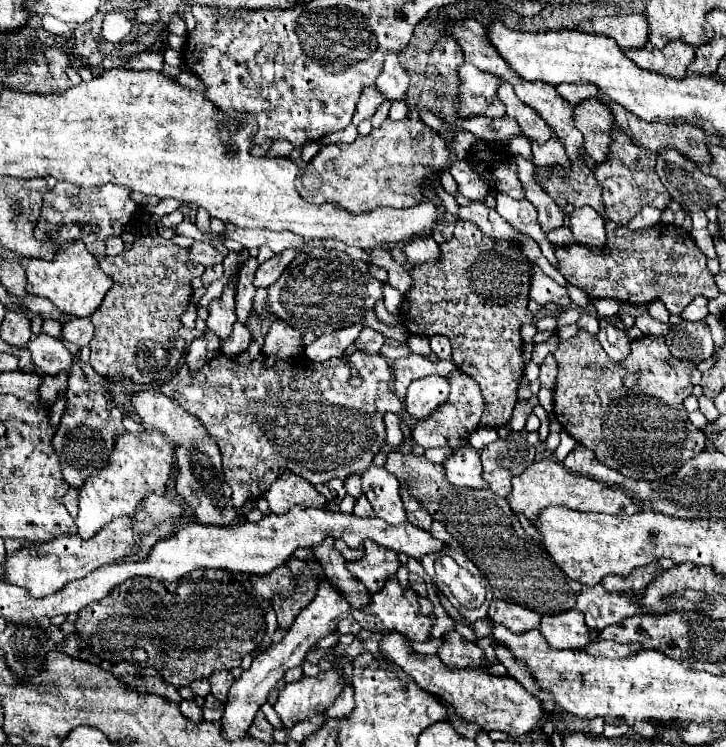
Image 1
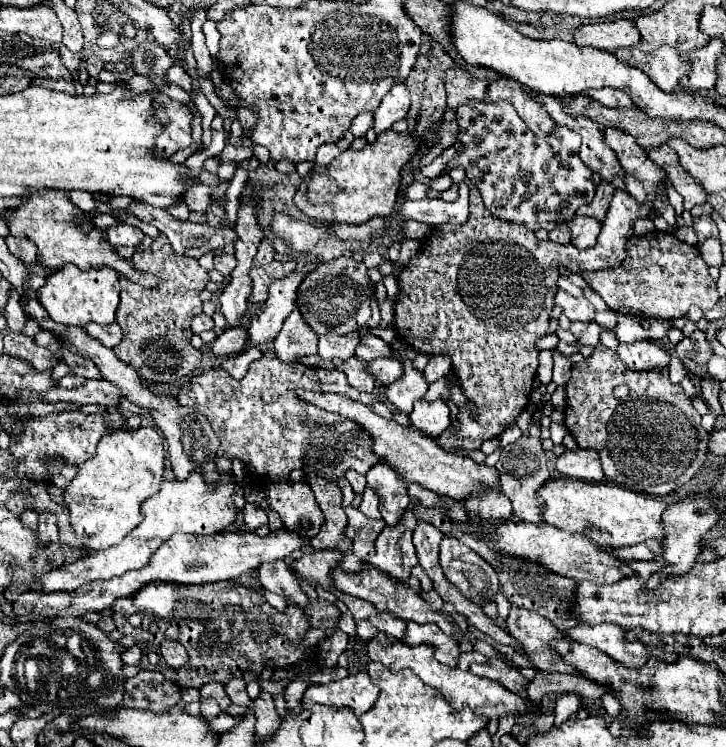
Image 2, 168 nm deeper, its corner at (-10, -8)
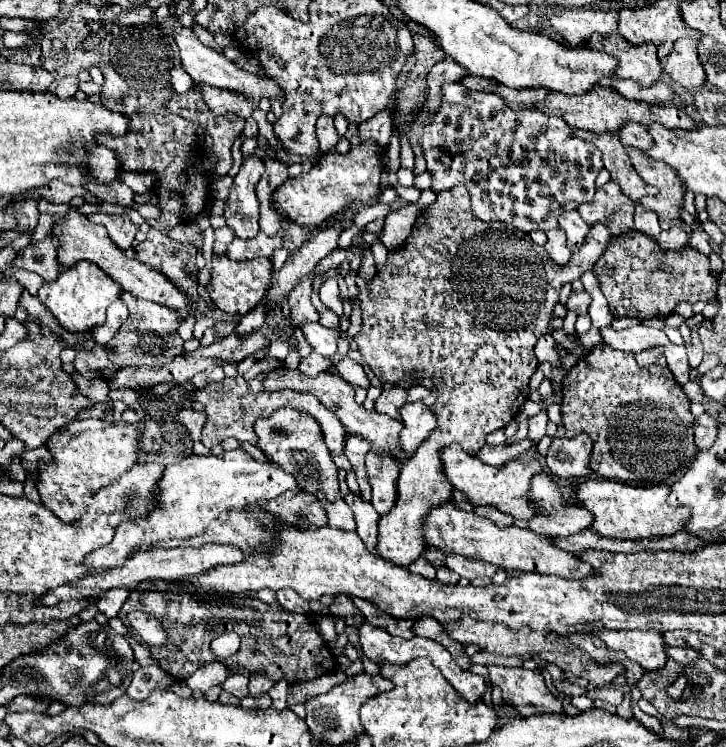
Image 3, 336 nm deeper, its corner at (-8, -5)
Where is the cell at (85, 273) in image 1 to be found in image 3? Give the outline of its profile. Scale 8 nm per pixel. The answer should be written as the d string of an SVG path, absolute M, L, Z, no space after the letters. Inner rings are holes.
M78 262L72 268L64 268L56 280L44 282L38 290L40 302L54 314L62 328L68 332L88 332L100 324L104 324L106 308L118 300L122 288L96 264L92 262Z

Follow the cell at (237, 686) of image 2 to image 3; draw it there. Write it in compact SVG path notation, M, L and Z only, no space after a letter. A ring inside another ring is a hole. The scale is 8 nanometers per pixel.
M230 674L228 680L222 684L222 688L230 694L234 694L236 698L244 698L248 696L248 676L246 674Z

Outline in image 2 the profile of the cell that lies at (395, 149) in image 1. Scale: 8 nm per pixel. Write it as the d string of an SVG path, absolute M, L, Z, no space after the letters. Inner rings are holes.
M388 129L386 133L380 133L372 145L366 145L360 151L346 149L328 167L314 165L314 169L300 183L294 195L294 205L306 217L326 223L338 221L362 225L376 215L392 215L400 189L402 165L406 165L410 157L416 155L416 151L418 141L414 141L408 133L396 133Z

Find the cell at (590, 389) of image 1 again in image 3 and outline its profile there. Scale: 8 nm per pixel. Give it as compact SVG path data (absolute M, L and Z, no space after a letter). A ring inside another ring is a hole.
M608 344L594 346L564 376L562 424L566 428L566 436L570 438L582 432L586 432L592 438L594 450L592 450L590 466L598 476L620 480L630 486L646 488L646 486L666 484L678 478L680 474L684 474L692 458L698 454L694 442L694 416L690 414L690 400L684 394L684 390L674 382L668 368L662 368L657 364L649 368L641 368L632 352L615 350Z

